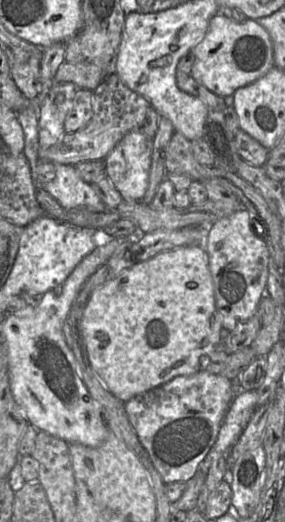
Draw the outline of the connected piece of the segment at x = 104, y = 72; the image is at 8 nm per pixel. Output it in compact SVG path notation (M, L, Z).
M115 58L110 67L100 67L91 62L63 62L55 76L55 82L72 82L80 89L93 91L108 75L114 73Z

